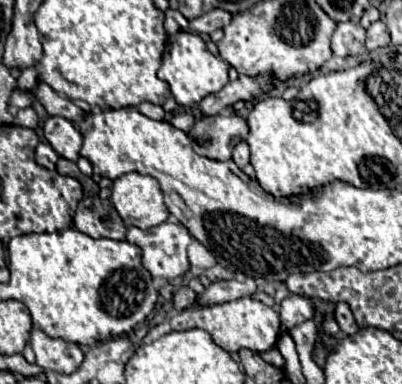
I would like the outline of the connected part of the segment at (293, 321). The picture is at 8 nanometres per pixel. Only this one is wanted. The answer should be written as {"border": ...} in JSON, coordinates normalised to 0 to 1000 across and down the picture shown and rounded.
{"border":[[[716,768],[697,794],[697,831],[716,857],[726,857],[726,852],[776,831],[781,810],[786,810],[786,799],[781,799],[776,779],[756,773],[756,768]]]}

